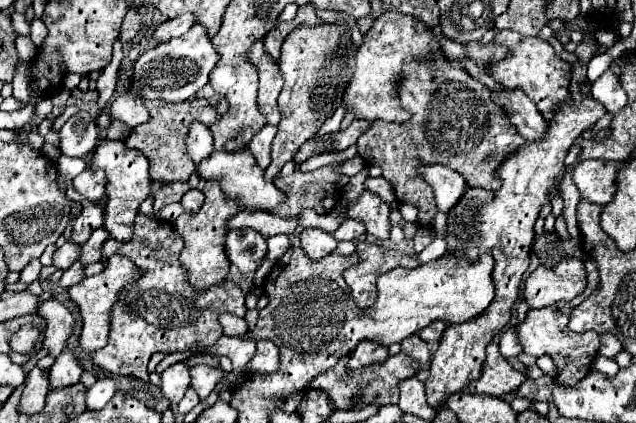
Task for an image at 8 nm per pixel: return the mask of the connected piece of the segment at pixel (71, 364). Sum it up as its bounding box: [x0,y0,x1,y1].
[49,351,83,391]

